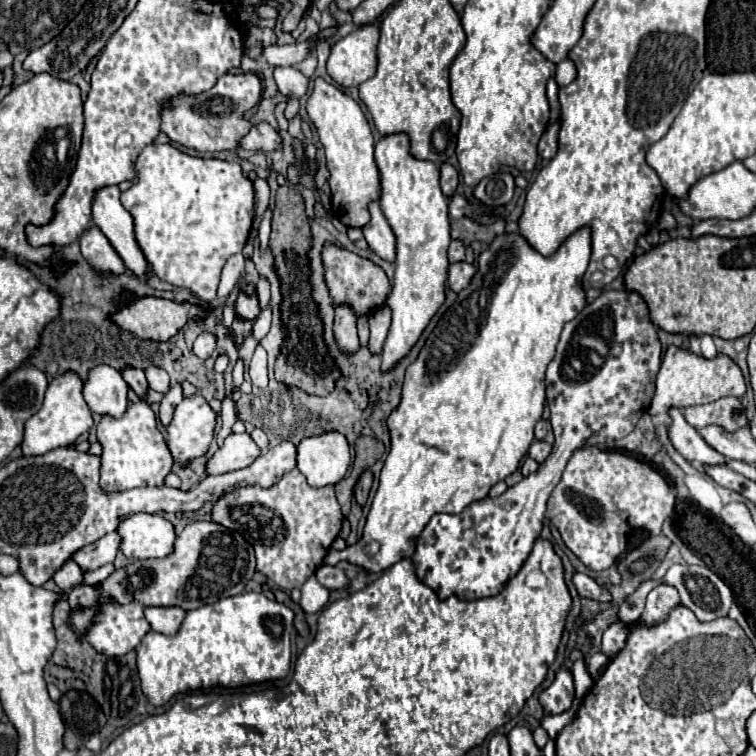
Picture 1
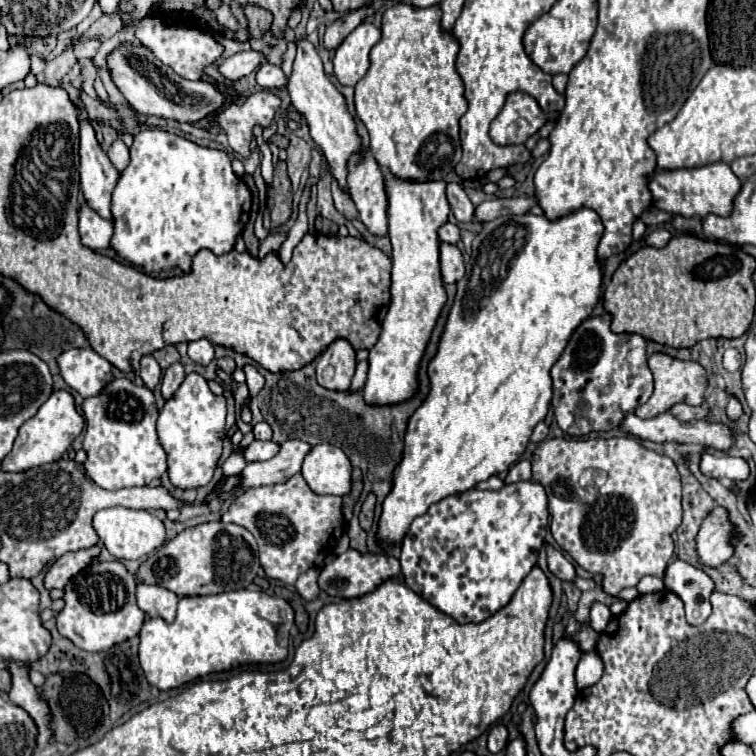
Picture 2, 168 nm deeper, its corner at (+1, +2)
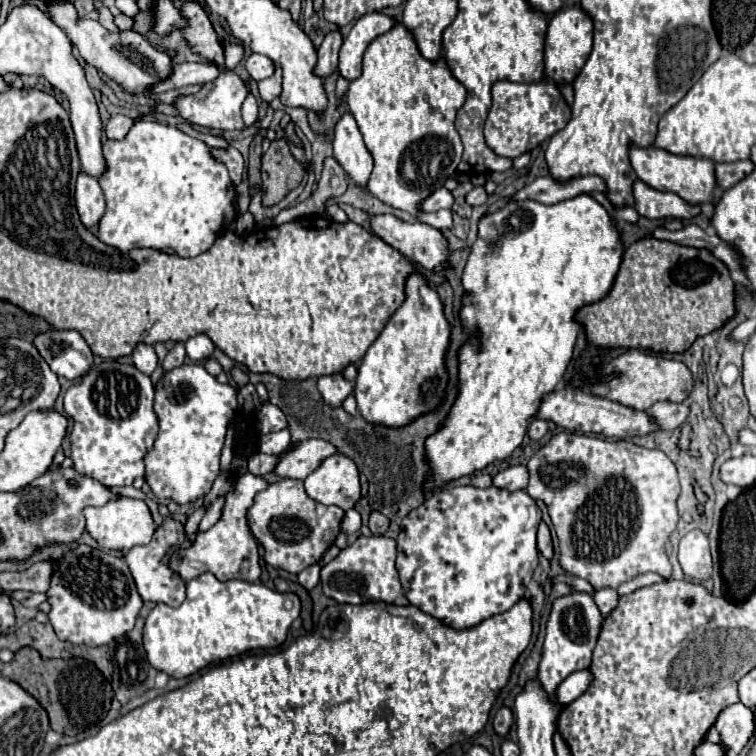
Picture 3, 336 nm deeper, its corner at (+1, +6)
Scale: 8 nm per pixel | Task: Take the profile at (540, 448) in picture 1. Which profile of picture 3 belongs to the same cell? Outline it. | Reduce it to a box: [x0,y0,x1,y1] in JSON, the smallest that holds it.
[527,433,679,589]

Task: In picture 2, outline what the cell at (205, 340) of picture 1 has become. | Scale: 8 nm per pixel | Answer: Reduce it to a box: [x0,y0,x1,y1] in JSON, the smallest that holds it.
[187,339,213,365]

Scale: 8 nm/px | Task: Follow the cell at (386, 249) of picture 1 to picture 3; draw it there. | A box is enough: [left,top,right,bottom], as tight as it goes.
[333,113,373,187]

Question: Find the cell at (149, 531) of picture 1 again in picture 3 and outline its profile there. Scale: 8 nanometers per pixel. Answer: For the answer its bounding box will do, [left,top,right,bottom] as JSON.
[85,497,155,551]

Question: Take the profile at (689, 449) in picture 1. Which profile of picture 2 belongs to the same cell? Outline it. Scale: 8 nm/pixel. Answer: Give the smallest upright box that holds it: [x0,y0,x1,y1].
[699,451,749,481]

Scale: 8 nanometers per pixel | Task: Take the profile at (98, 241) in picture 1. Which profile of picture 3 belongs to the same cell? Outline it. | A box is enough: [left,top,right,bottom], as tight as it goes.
[75,171,105,227]

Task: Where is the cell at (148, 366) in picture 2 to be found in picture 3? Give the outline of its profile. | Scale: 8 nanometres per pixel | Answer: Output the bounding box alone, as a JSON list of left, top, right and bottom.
[131,343,157,375]

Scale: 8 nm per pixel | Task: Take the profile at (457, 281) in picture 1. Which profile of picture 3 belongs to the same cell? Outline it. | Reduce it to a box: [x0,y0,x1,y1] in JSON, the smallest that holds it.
[369,215,449,273]

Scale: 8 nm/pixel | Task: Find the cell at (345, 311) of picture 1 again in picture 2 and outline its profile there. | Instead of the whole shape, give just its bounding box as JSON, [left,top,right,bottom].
[317,339,355,391]

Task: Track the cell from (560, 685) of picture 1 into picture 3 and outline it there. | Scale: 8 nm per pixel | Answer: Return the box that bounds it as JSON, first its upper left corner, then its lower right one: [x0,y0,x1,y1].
[537,593,603,699]

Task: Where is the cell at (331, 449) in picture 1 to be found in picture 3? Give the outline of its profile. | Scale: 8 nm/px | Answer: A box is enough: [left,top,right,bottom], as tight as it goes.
[305,453,361,511]

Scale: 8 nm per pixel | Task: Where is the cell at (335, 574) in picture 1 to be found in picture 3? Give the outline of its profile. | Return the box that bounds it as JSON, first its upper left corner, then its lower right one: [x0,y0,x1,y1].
[321,537,409,605]

